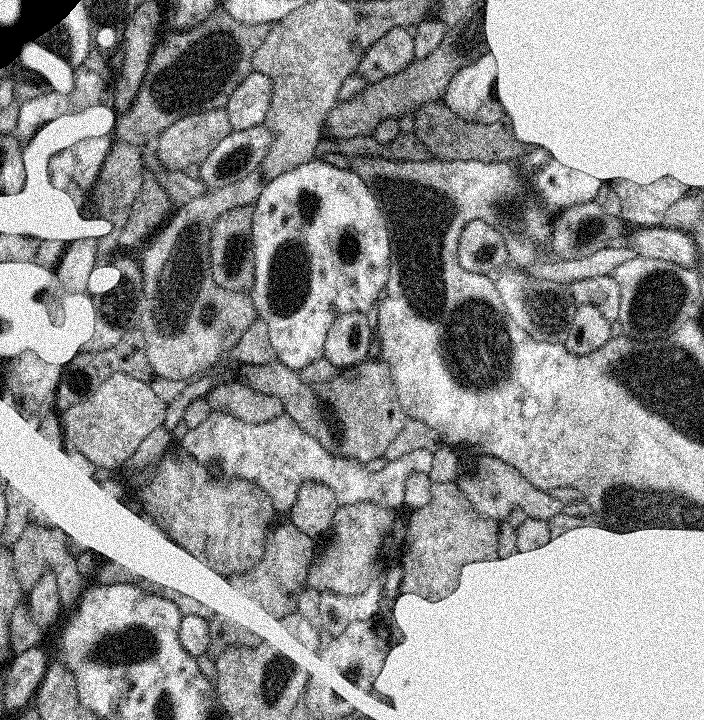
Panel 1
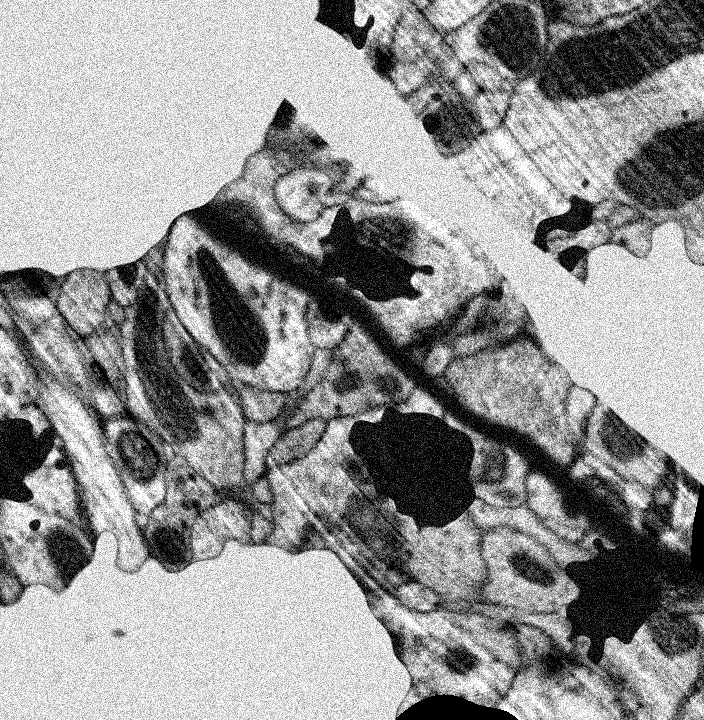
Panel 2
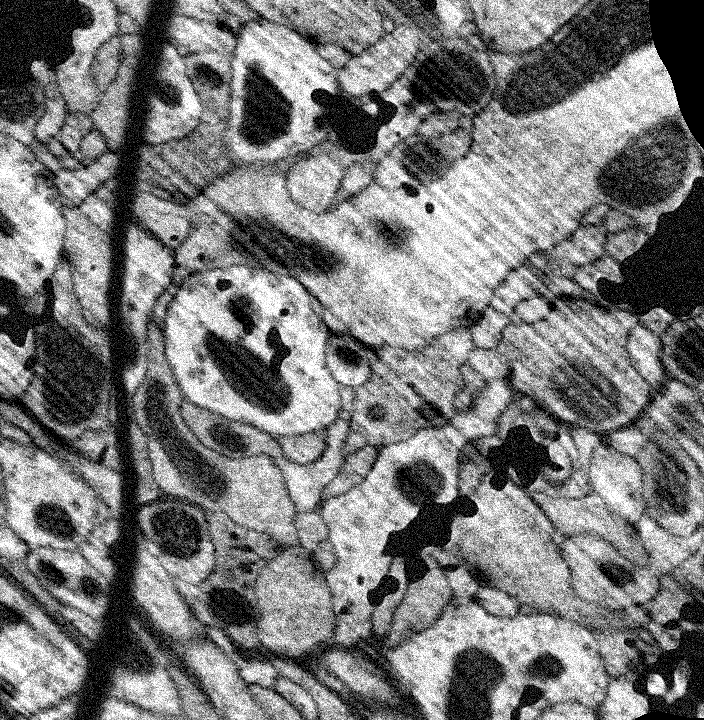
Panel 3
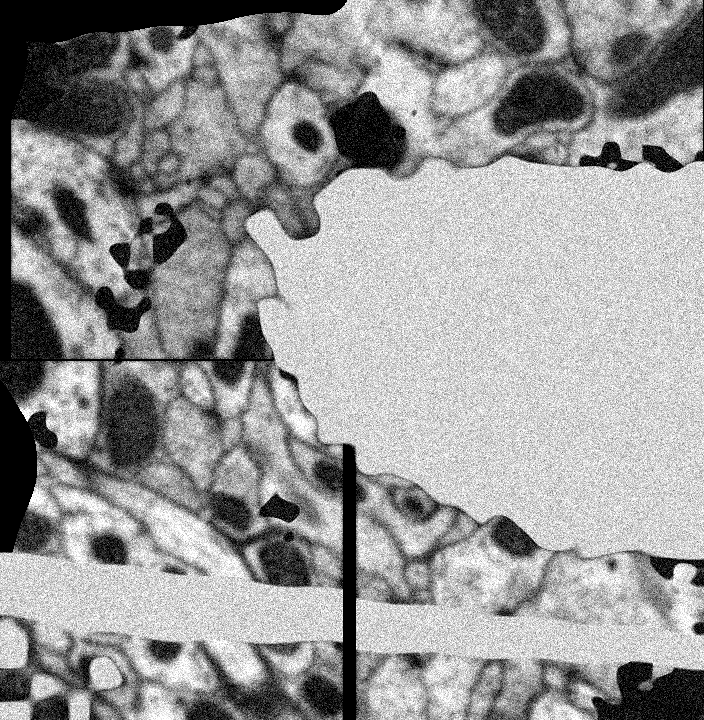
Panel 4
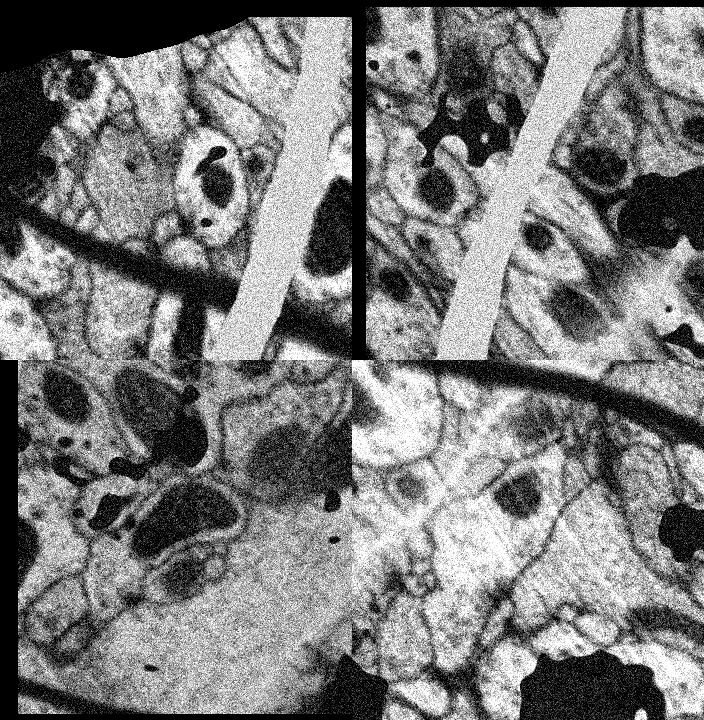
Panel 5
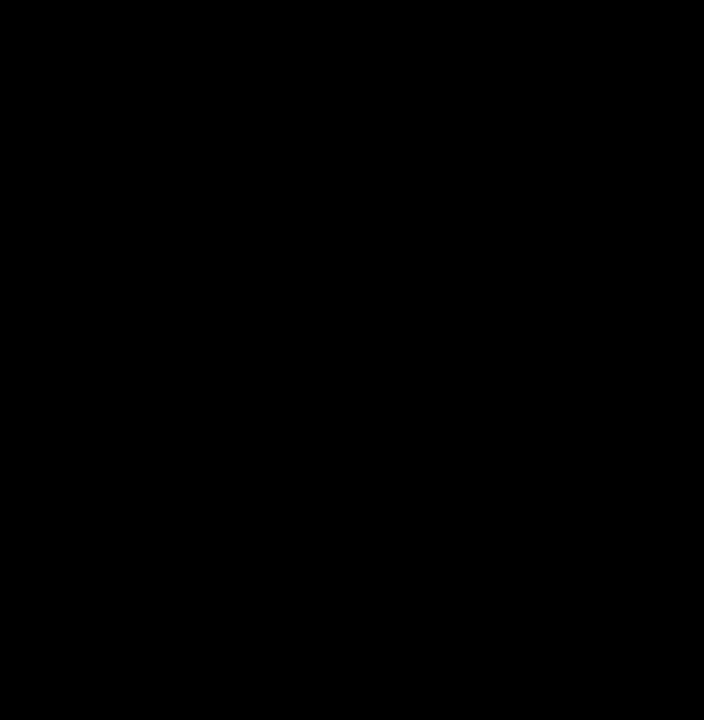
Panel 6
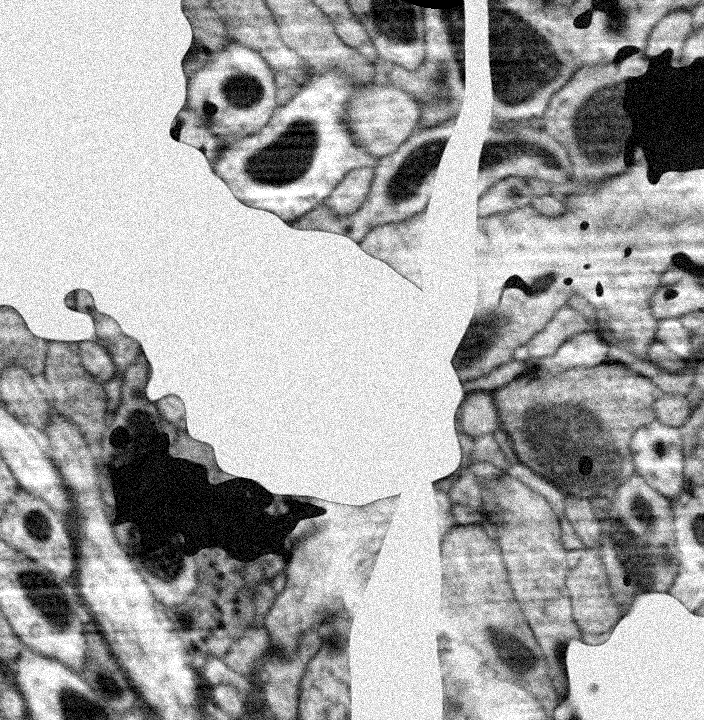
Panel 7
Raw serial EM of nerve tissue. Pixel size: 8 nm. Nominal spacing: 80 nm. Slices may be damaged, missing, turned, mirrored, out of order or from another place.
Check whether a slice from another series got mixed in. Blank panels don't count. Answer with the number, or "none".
none

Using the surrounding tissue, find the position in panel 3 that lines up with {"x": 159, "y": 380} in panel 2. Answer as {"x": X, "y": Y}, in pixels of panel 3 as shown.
{"x": 187, "y": 458}

